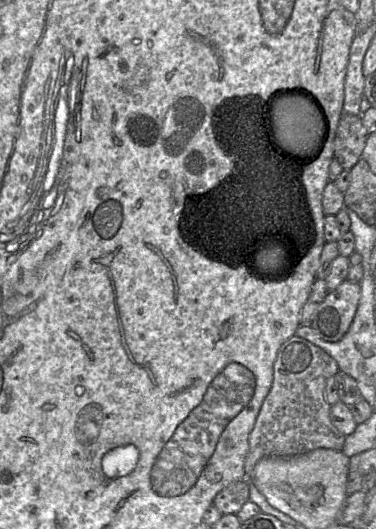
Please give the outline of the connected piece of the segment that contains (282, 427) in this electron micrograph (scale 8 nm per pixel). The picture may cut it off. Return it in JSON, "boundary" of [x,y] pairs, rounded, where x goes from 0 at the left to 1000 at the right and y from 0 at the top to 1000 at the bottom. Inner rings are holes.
{"boundary":[[[787,631],[747,652],[729,684],[721,735],[662,822],[662,854],[649,875],[654,902],[699,864],[779,862],[843,847],[910,851],[920,824],[886,803],[880,766],[864,747],[870,716],[899,701],[888,677]]]}

